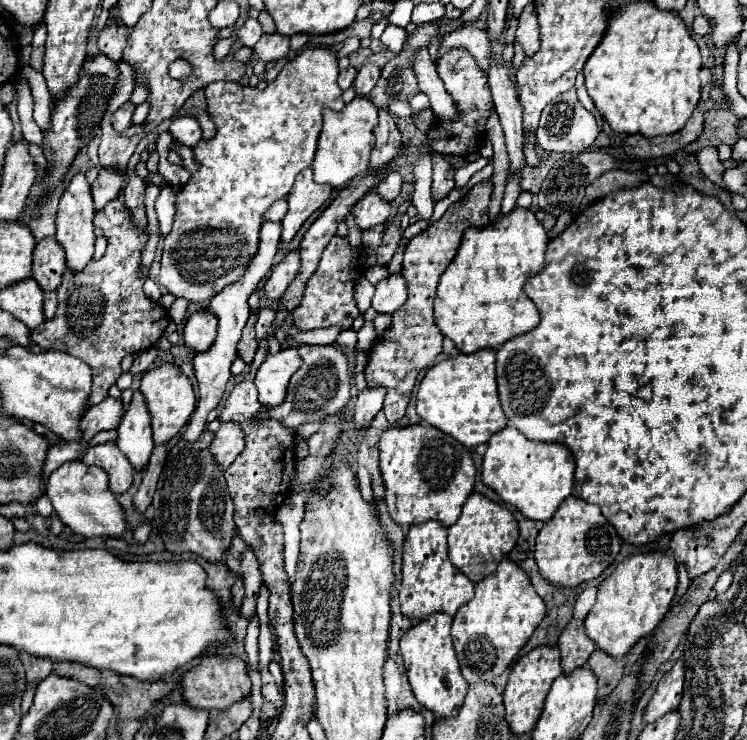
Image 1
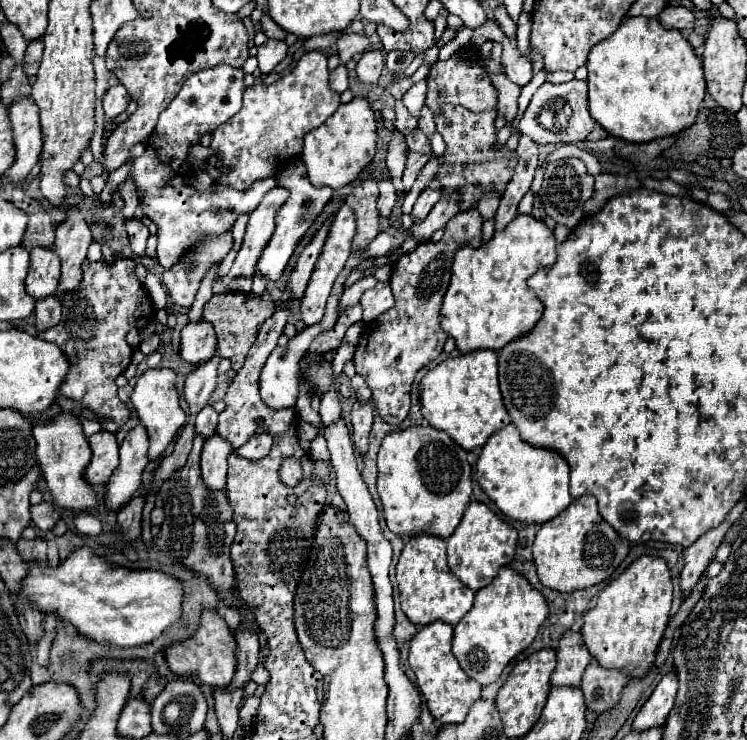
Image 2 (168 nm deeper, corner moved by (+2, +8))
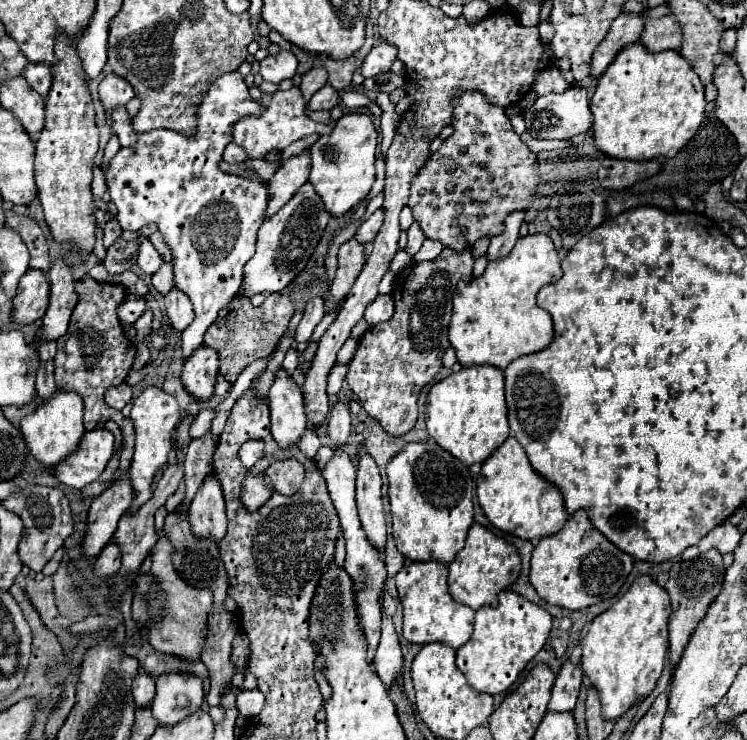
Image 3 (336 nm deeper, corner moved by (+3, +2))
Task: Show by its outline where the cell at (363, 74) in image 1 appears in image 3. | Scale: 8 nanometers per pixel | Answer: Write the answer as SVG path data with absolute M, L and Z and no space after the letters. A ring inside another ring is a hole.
M381 41L365 57L365 61L361 65L361 75L363 77L375 77L379 73L387 73L395 59L397 59L397 47Z

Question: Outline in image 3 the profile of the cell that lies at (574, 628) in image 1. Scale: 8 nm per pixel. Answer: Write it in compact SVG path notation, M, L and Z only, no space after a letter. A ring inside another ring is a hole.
M567 659L559 669L555 685L551 689L549 711L573 711L579 697L581 681L583 681L581 663L573 663L571 659Z

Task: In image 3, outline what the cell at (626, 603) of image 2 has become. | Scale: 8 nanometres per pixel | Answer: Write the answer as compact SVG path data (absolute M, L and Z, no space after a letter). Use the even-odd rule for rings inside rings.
M639 575L629 587L629 591L615 605L611 605L607 611L603 611L593 619L591 629L581 641L581 647L583 647L581 667L589 677L589 681L593 683L593 687L599 689L605 719L613 719L613 721L619 719L637 699L645 699L653 691L665 665L665 651L669 645L669 639L667 639L669 611L671 611L671 603L669 603L667 591L659 587L649 575Z

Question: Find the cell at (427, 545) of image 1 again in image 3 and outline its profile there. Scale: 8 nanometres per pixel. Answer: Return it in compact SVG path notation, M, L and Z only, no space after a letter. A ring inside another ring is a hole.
M435 559L429 561L411 561L395 577L399 599L403 605L403 637L411 643L445 643L453 649L459 649L469 641L473 633L475 611L457 603L447 591L447 565Z

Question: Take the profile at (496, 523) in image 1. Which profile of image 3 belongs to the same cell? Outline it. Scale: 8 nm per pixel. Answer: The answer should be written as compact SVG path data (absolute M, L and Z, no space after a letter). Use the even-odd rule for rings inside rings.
M473 523L465 547L455 555L455 559L449 563L449 593L455 601L479 609L483 605L495 605L497 593L503 589L509 589L509 585L517 579L521 571L521 559L517 549L507 543L503 537L495 535L487 527Z

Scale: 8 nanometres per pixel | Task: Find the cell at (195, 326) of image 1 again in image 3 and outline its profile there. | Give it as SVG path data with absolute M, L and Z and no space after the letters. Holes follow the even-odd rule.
M201 345L189 359L183 361L181 381L185 389L195 399L209 399L213 395L213 385L217 379L217 353L209 351L209 347Z

